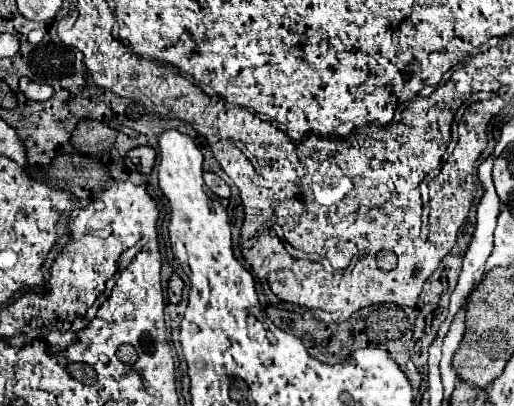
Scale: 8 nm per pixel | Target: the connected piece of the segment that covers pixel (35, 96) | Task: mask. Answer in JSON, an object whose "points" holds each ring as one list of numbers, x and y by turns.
{"points":[[20,77,18,87,20,87,20,91,26,95,26,99,32,99,32,101,46,101,46,99,50,99,52,93,54,93,54,89,52,89,50,85,34,83,34,81,28,79,28,77]]}

